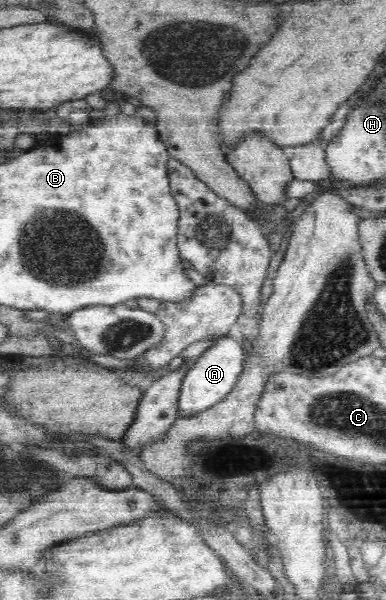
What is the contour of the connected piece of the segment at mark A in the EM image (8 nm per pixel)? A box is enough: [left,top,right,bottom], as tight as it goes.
[177,335,243,418]

